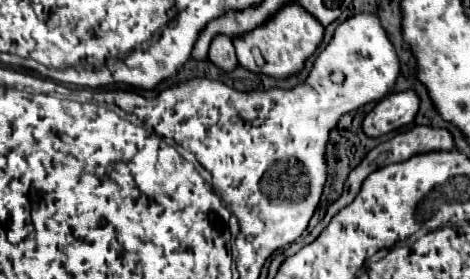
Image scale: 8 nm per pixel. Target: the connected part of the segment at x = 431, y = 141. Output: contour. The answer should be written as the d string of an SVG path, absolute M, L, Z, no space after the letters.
M415 126L415 128L411 128L411 130L405 130L405 132L395 134L395 136L393 136L391 140L387 140L387 142L381 142L379 146L375 146L375 148L361 160L361 164L359 164L357 168L351 170L351 174L349 174L349 178L347 178L347 182L345 182L345 190L343 190L341 198L334 201L333 204L328 207L324 218L307 234L307 236L305 236L305 243L303 242L303 245L301 246L306 246L313 242L329 224L332 217L339 212L341 208L349 206L349 204L355 200L355 196L357 196L359 190L361 190L363 180L365 180L371 172L375 172L375 170L379 170L379 168L383 168L383 166L389 166L389 164L405 162L405 160L409 160L409 158L413 158L413 156L417 156L417 154L427 154L427 152L447 152L447 150L451 150L451 148L453 148L453 138L451 138L451 134L449 134L447 130L429 128L429 126Z

